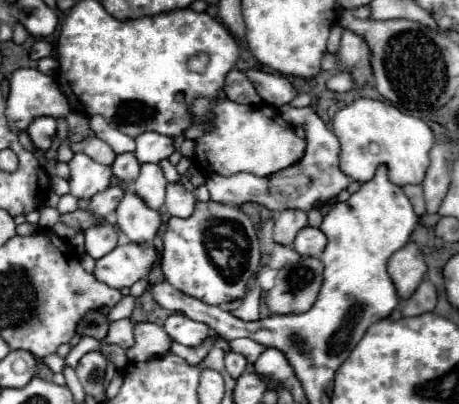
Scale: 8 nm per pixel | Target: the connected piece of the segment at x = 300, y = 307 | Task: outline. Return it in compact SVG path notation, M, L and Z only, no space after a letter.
M301 257L297 265L283 267L275 287L267 291L265 303L273 315L305 313L315 303L323 285L323 263L315 257Z

